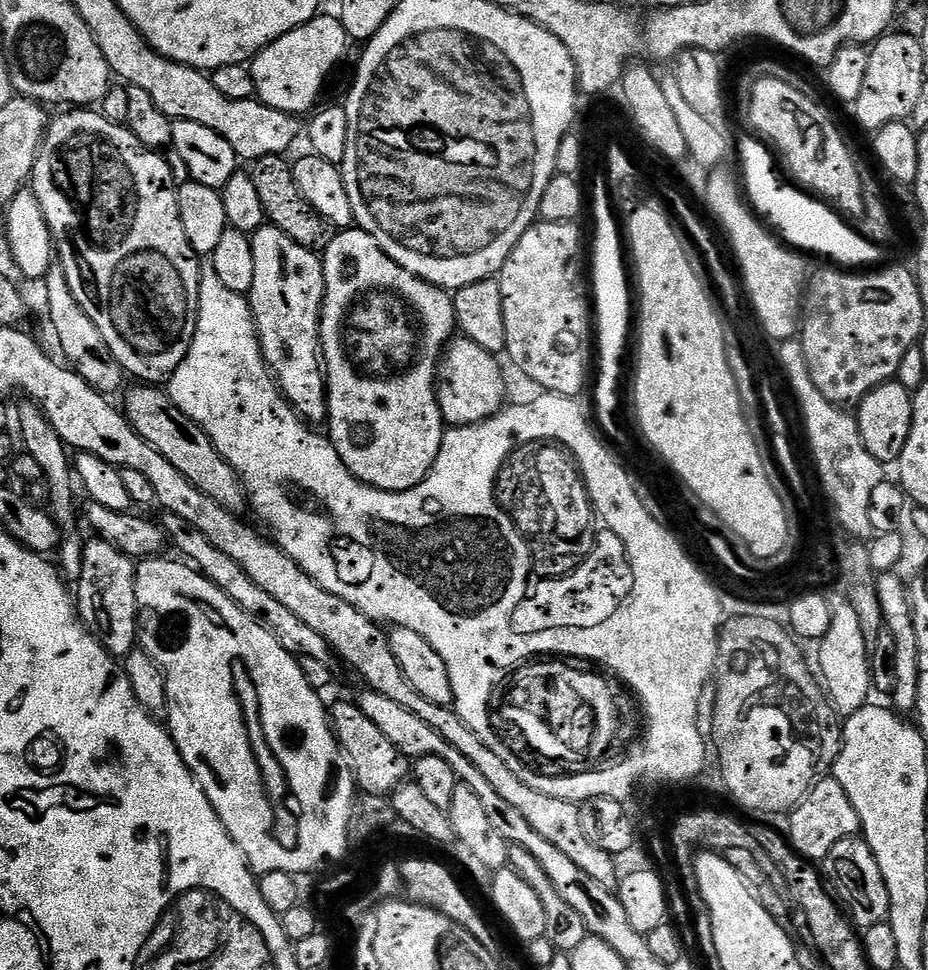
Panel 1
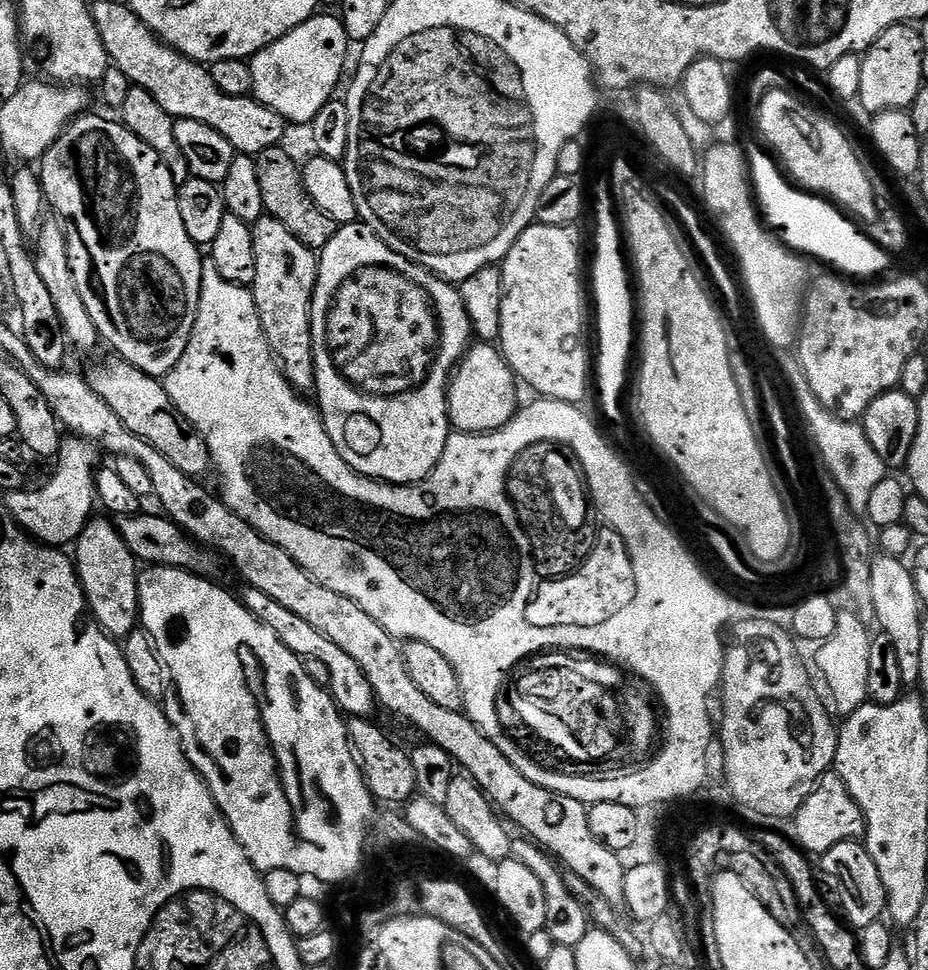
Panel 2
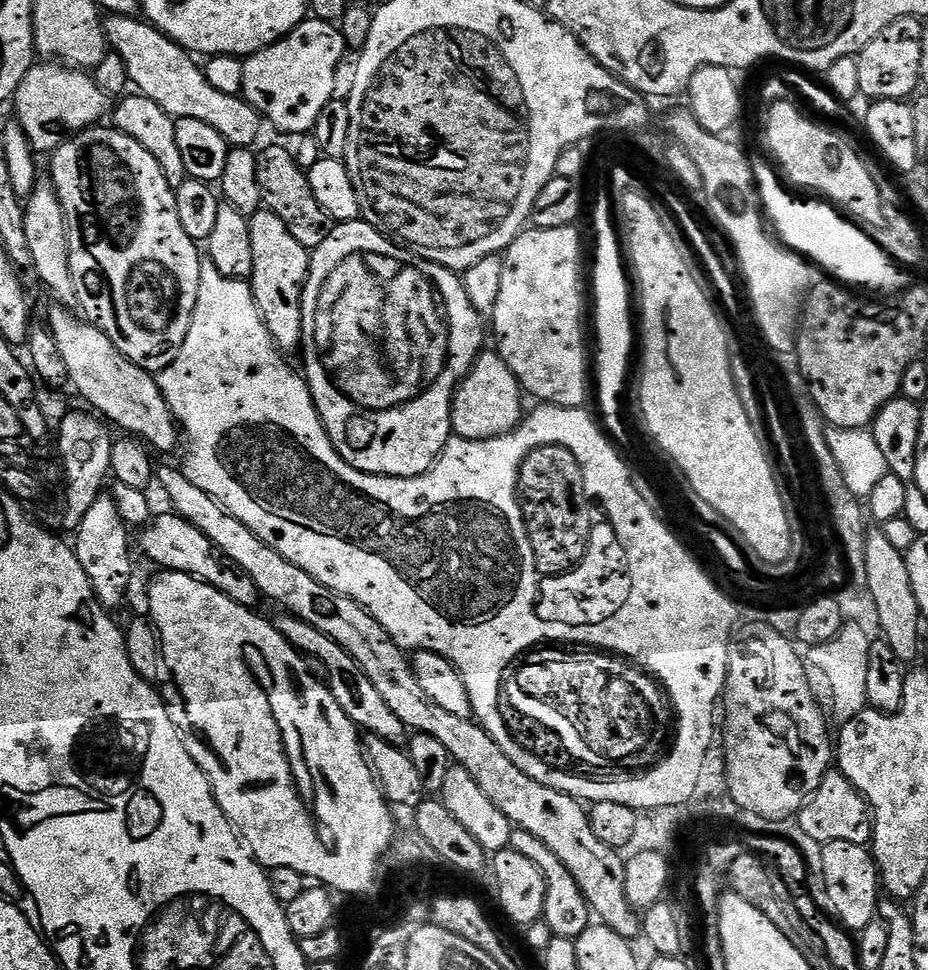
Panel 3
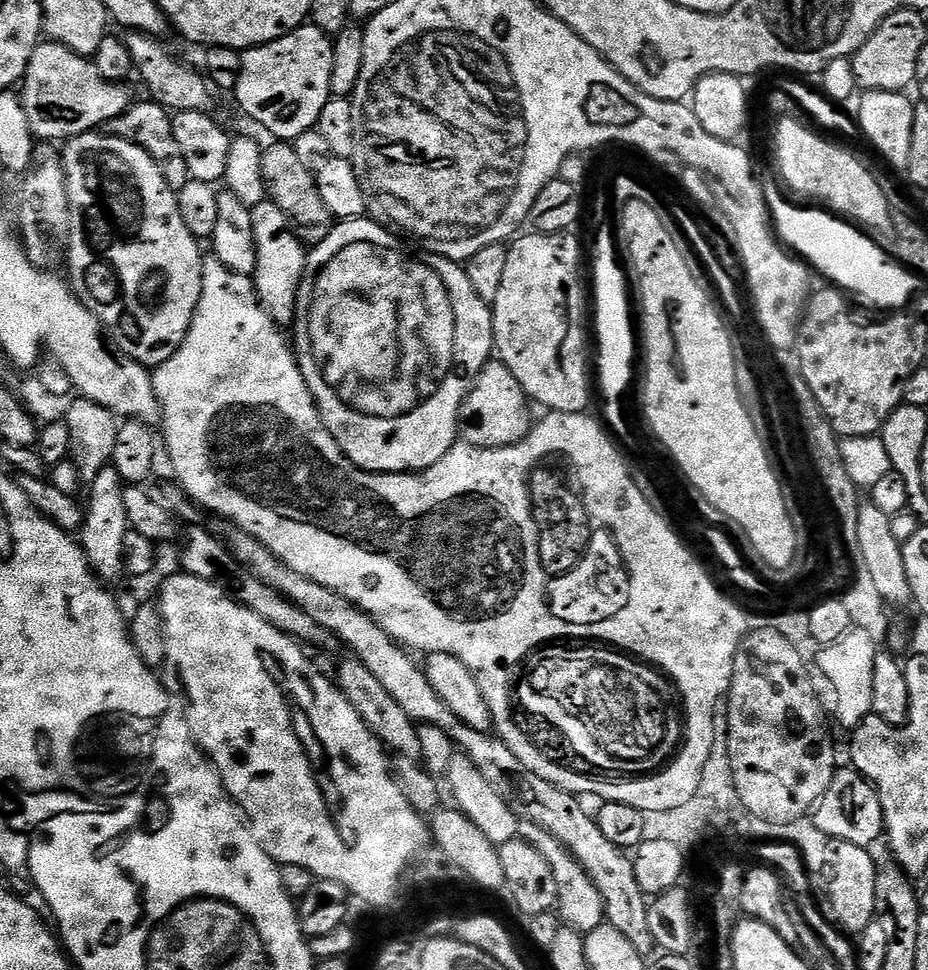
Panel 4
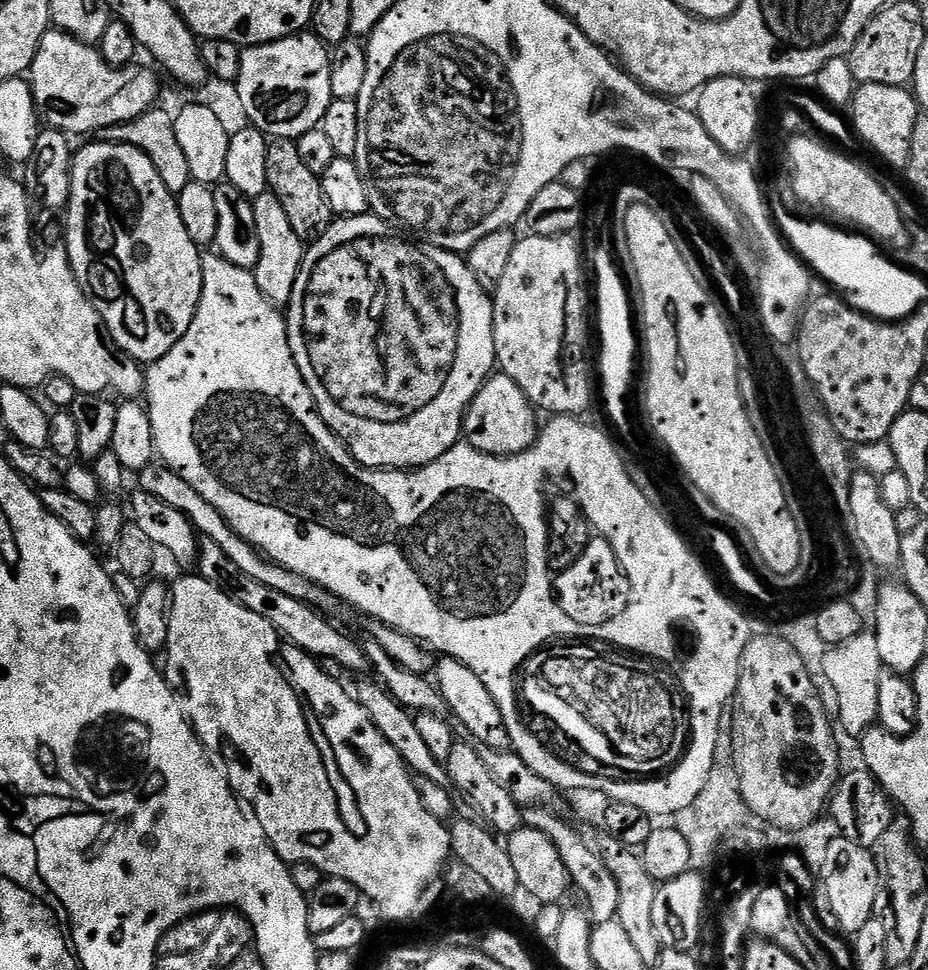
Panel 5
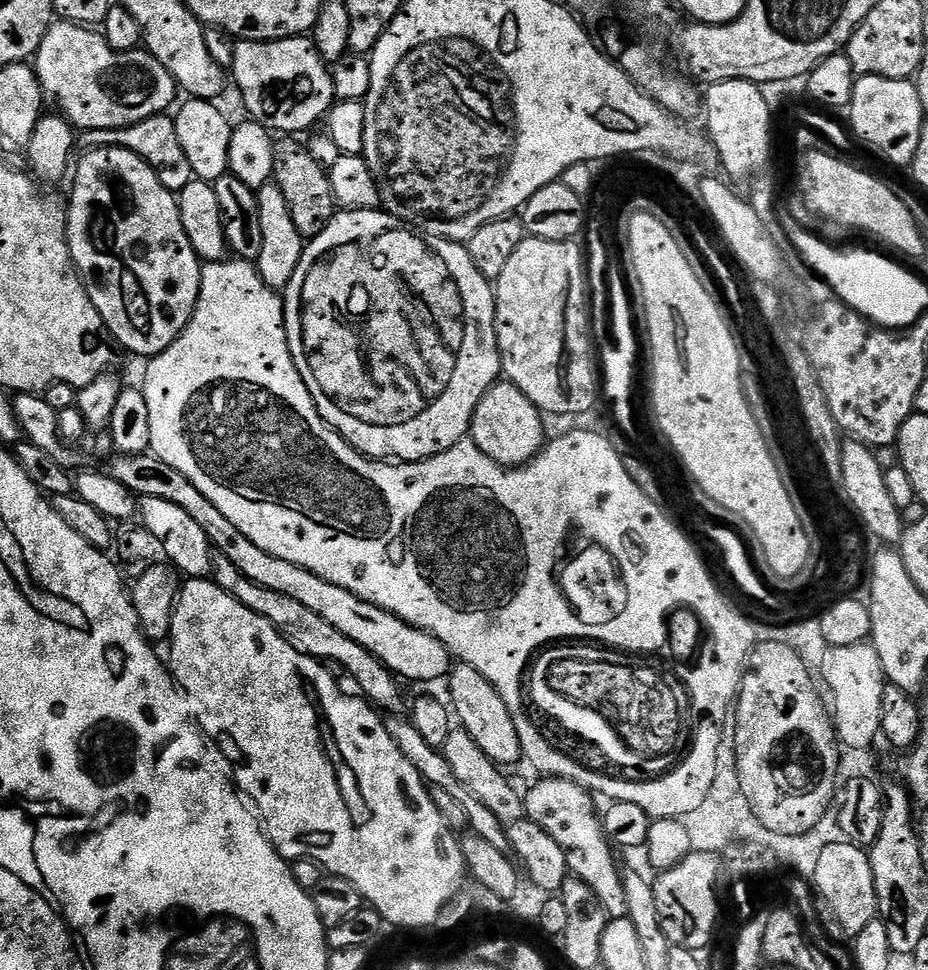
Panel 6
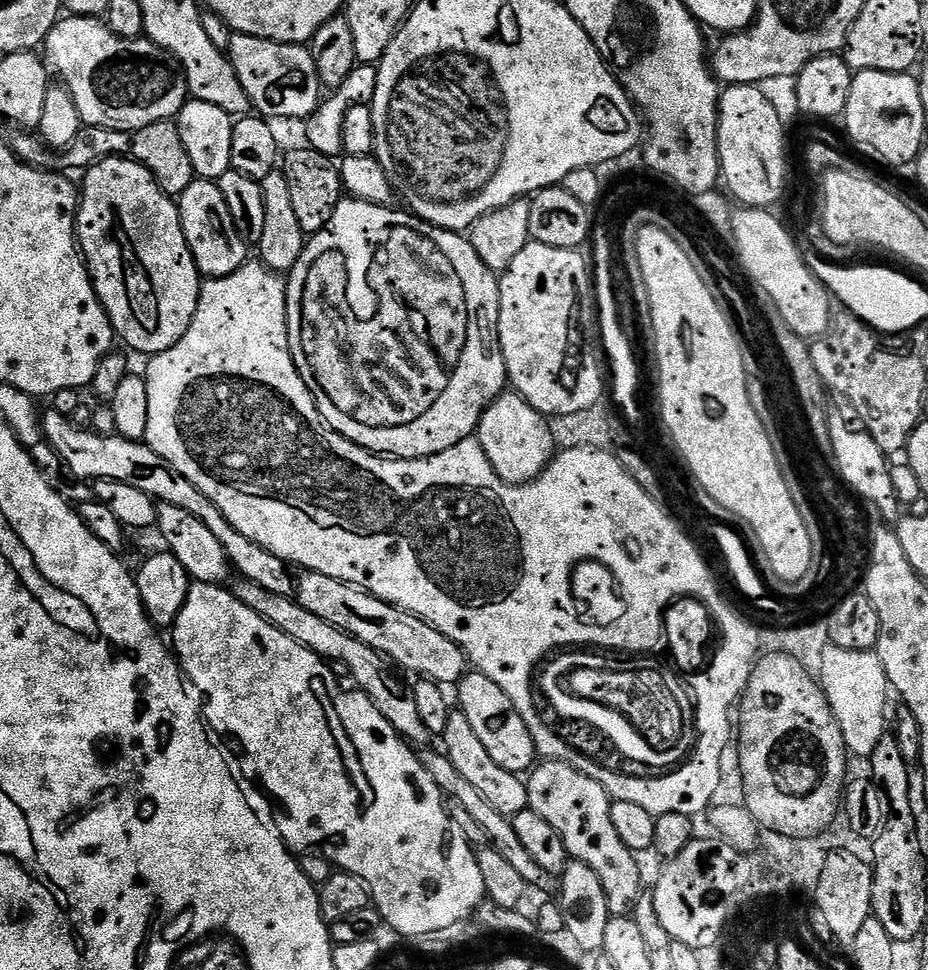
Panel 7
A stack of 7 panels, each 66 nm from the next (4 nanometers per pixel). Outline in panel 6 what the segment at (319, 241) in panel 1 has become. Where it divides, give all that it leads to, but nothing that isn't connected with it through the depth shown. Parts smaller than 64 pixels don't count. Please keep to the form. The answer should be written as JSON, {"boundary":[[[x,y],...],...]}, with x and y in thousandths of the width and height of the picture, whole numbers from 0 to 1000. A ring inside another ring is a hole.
{"boundary":[[[306,142],[303,143],[306,145],[301,145],[297,148],[297,158],[295,159],[295,175],[293,176],[293,180],[295,182],[295,189],[300,191],[300,193],[304,196],[304,200],[308,200],[308,212],[313,212],[313,225],[317,225],[317,233],[321,233],[321,241],[329,245],[335,245],[337,243],[342,243],[343,241],[347,241],[347,237],[351,237],[351,233],[356,233],[356,229],[361,225],[364,211],[362,205],[360,204],[360,196],[356,196],[356,184],[353,182],[353,173],[350,170],[345,170],[343,166],[341,166],[341,161],[336,157],[331,157],[330,154],[327,153],[325,149],[322,148],[322,143],[319,142]]]}

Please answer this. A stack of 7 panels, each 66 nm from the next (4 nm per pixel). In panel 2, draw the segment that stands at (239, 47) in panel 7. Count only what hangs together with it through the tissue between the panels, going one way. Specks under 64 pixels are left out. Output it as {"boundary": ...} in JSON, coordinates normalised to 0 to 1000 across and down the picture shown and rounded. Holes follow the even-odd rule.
{"boundary":[[[342,14],[335,16],[329,25],[313,31],[313,35],[300,39],[300,43],[287,47],[277,58],[270,59],[269,65],[274,82],[272,99],[282,109],[300,116],[311,129],[335,129],[343,113],[347,113],[347,109],[351,109],[351,105],[359,102],[361,95],[358,94],[365,89],[366,77],[371,74],[371,65],[375,62],[375,48],[377,48],[377,42],[365,15]]]}

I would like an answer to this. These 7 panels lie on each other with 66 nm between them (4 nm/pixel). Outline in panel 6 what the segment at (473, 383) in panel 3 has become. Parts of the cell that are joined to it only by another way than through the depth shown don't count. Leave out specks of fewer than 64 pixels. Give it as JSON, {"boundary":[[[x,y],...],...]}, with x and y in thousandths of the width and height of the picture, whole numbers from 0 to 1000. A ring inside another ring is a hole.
{"boundary":[[[536,394],[515,414],[506,442],[506,453],[532,477],[542,482],[564,482],[584,465],[588,457],[585,431],[581,421],[558,402],[558,398]]]}

